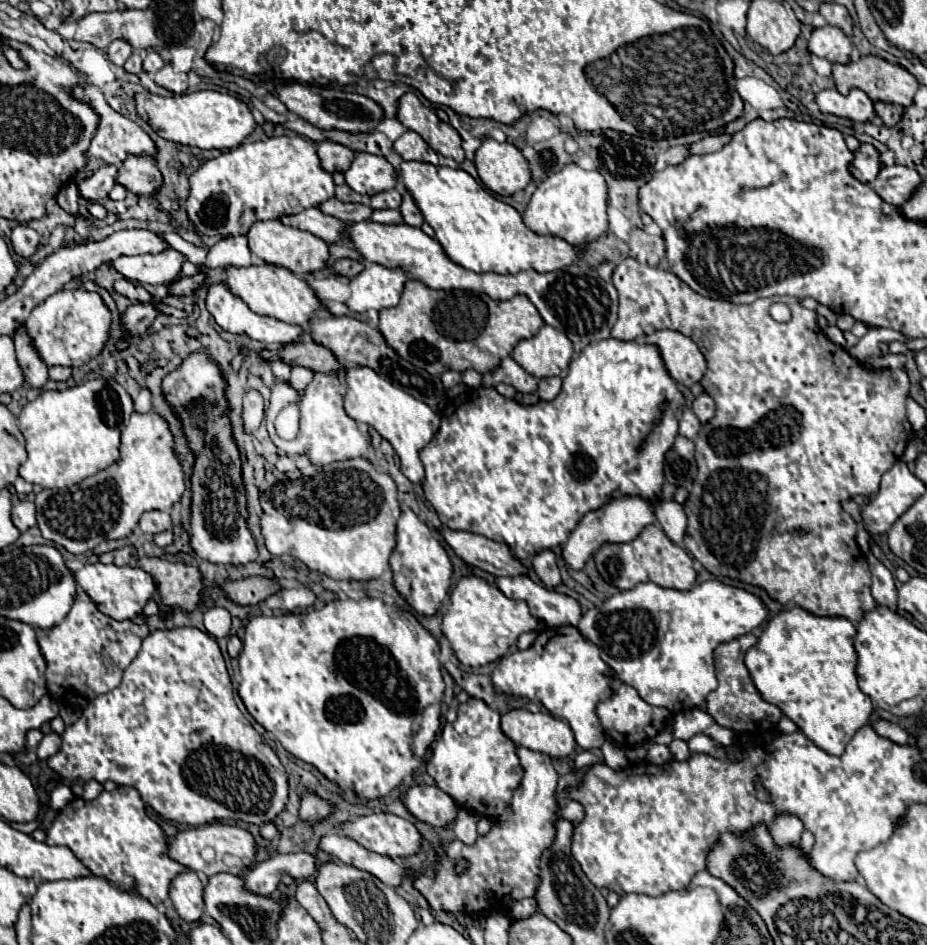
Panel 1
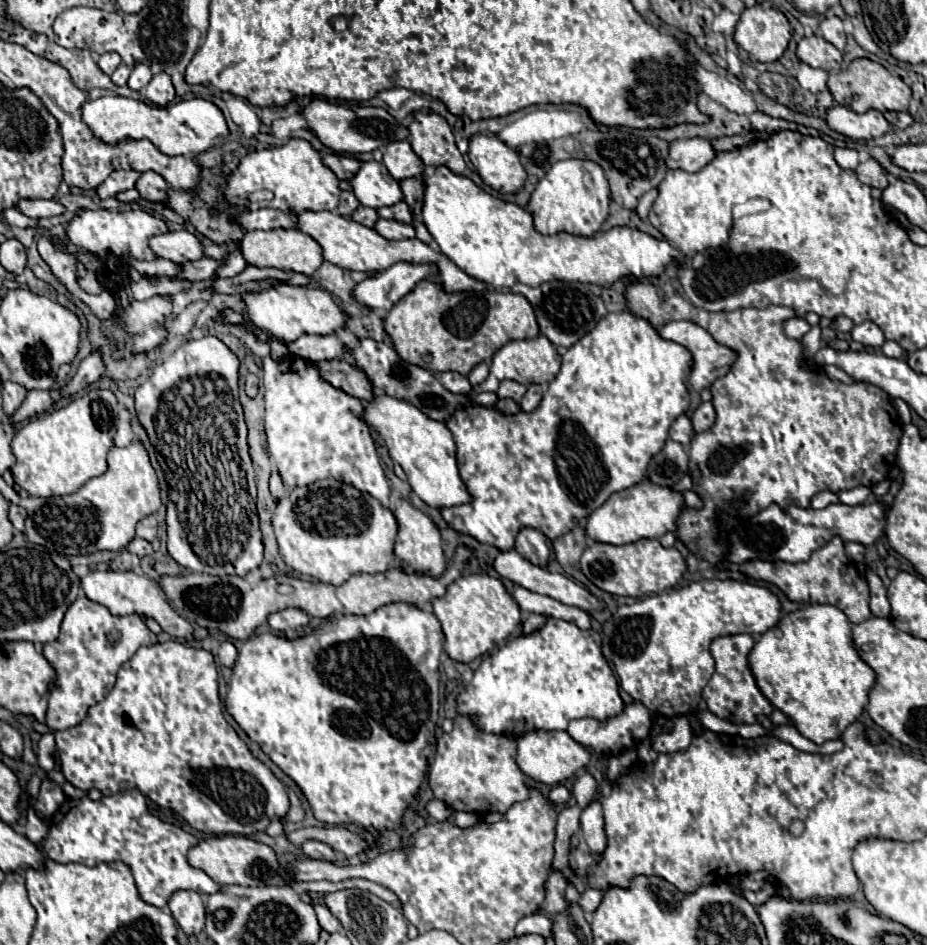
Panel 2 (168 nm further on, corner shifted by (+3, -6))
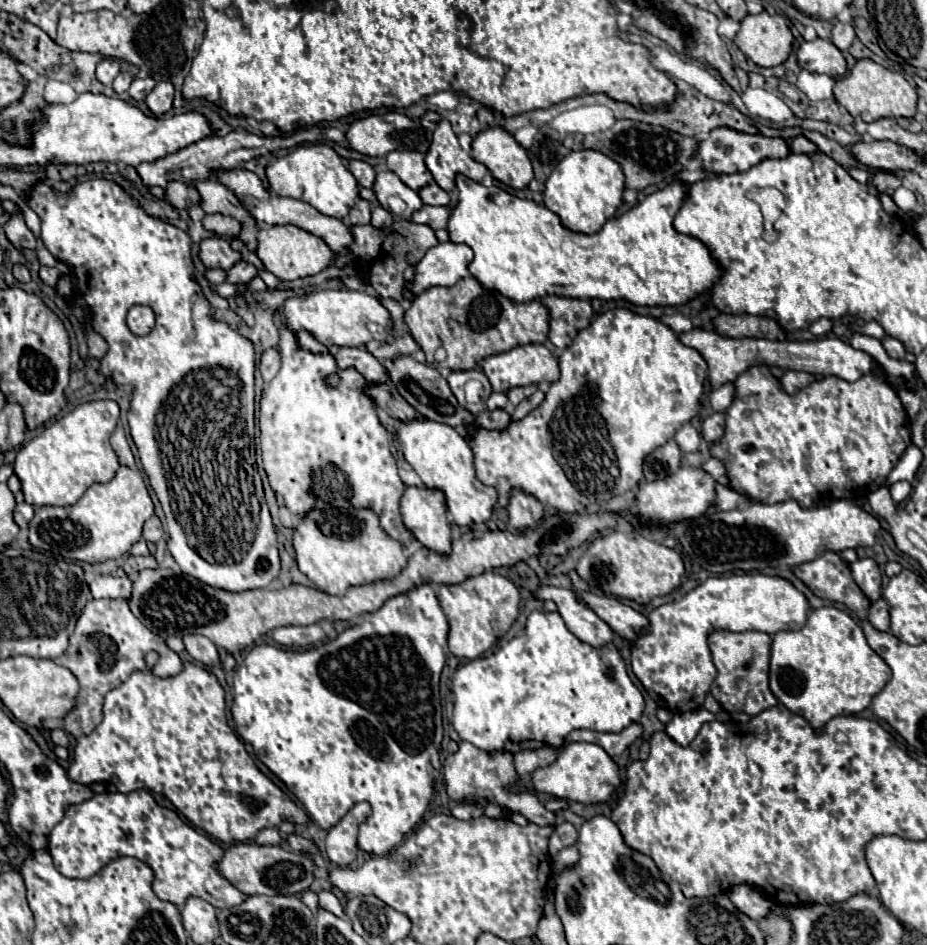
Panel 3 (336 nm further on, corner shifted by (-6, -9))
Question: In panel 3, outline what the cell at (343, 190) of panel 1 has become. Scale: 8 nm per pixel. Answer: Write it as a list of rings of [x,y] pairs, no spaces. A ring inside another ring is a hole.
[[[359,199],[357,205],[349,213],[349,223],[353,225],[367,225],[371,221],[371,203],[365,199]]]

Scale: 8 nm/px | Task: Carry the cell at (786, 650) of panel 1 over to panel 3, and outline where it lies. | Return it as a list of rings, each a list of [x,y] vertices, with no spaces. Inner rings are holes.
[[[837,607],[815,609],[803,629],[773,635],[769,687],[787,709],[805,717],[813,729],[821,729],[831,717],[861,713],[889,679],[889,665],[869,647],[861,625]]]

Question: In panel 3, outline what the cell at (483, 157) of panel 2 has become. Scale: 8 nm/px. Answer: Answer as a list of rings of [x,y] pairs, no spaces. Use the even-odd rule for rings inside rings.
[[[489,127],[479,131],[471,143],[471,155],[507,187],[523,189],[533,179],[527,151],[505,129]]]

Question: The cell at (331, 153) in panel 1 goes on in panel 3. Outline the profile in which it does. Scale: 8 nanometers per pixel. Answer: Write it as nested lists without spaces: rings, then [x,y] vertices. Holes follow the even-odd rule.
[[[349,161],[349,169],[361,187],[371,189],[375,183],[375,169],[365,161]]]

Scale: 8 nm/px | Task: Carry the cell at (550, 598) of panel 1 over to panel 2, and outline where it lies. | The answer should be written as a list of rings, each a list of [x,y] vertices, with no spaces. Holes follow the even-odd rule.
[[[514,586],[512,596],[514,596],[514,600],[518,602],[518,606],[524,612],[544,614],[544,616],[550,616],[550,618],[560,618],[560,620],[576,624],[580,630],[588,630],[590,628],[590,616],[584,610],[576,608],[576,606],[562,604],[562,602],[550,598],[550,596],[542,596],[542,594],[530,592],[530,590],[522,588],[522,586]]]

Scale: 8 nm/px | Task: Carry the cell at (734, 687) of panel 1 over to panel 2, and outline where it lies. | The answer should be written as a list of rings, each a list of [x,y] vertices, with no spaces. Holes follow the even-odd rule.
[[[736,634],[736,636],[720,636],[712,642],[710,652],[716,662],[716,670],[706,684],[702,698],[708,704],[708,710],[716,714],[718,718],[730,722],[730,724],[756,724],[758,716],[770,716],[774,712],[774,706],[764,698],[764,694],[758,690],[756,680],[748,668],[748,652],[752,650],[754,640],[750,634]]]

